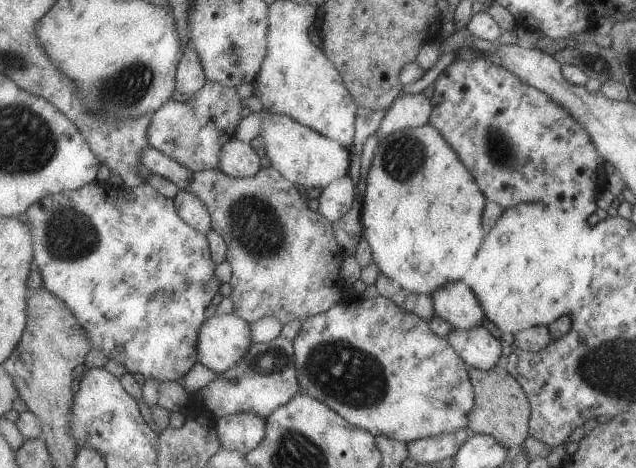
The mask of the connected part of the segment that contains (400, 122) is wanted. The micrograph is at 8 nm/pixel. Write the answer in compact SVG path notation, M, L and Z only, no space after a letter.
M422 92L404 93L388 109L375 134L380 139L402 129L414 129L431 123L433 103Z

